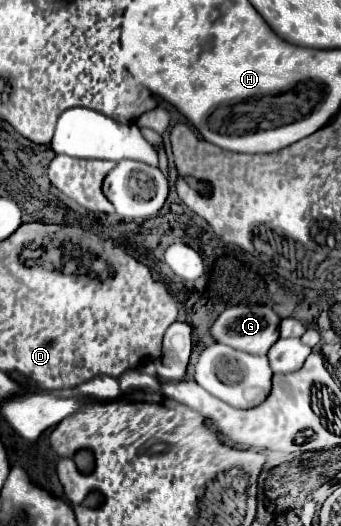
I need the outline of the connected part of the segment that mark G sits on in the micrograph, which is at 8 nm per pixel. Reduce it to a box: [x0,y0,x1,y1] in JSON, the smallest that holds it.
[211,305,279,355]

